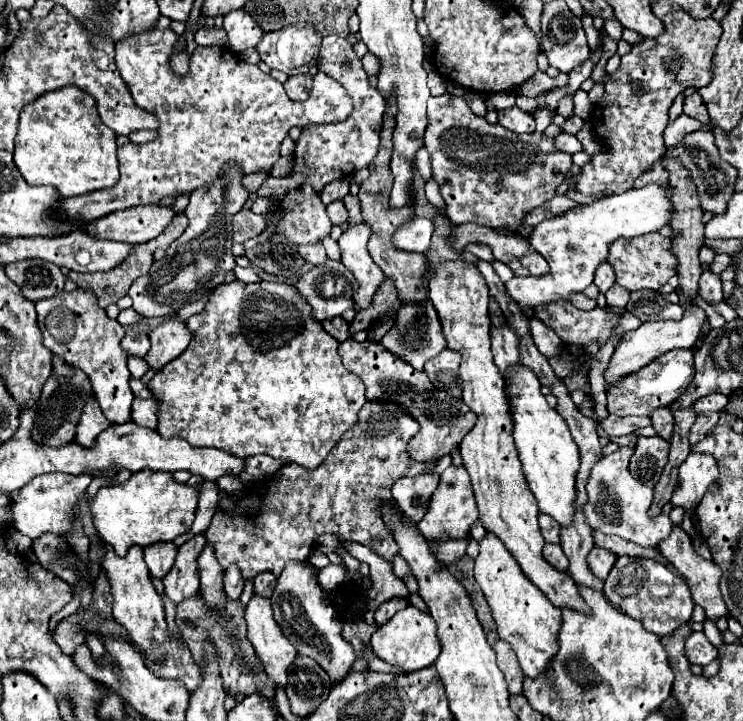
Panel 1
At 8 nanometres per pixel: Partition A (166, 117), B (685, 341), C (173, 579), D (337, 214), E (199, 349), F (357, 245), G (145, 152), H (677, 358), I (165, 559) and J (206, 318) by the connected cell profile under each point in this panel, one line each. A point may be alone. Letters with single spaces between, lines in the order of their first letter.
A G
B
C
D
E J
F
H
I

